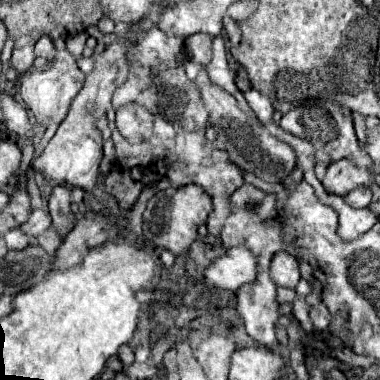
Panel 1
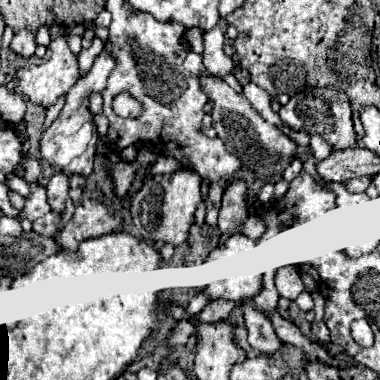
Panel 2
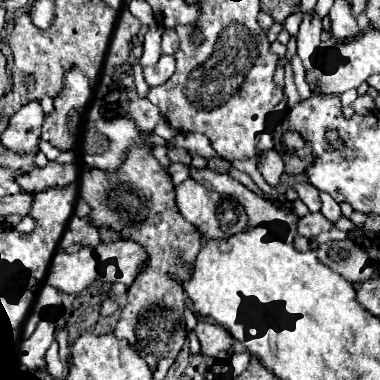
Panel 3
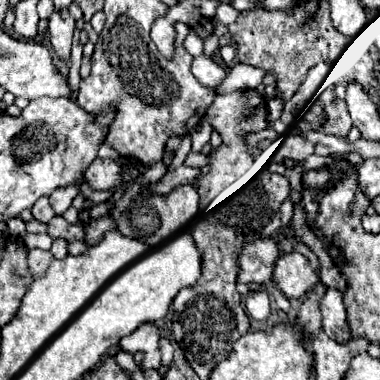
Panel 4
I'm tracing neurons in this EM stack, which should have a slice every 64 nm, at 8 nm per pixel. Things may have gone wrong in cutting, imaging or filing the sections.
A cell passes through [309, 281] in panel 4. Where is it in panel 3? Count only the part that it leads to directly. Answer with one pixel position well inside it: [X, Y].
[71, 273]

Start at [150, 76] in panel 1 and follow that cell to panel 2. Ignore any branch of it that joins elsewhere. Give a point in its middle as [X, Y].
[150, 54]

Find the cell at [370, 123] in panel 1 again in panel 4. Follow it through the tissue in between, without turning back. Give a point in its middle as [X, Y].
[377, 176]

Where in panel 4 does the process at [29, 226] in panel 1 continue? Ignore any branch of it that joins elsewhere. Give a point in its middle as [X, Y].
[43, 211]

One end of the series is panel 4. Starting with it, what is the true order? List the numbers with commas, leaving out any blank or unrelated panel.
4, 3, 2, 1

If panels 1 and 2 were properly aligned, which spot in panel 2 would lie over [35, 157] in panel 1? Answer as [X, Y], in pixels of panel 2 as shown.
[33, 147]

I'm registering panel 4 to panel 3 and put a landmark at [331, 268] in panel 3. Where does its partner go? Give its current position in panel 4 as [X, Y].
[47, 275]

